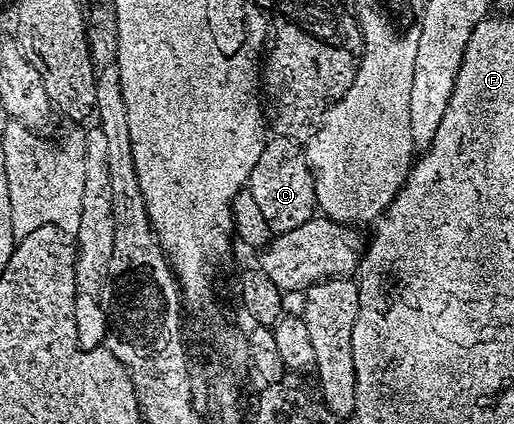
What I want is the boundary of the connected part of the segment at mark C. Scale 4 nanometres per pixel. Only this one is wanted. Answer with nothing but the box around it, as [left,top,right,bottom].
[246,137,318,236]

